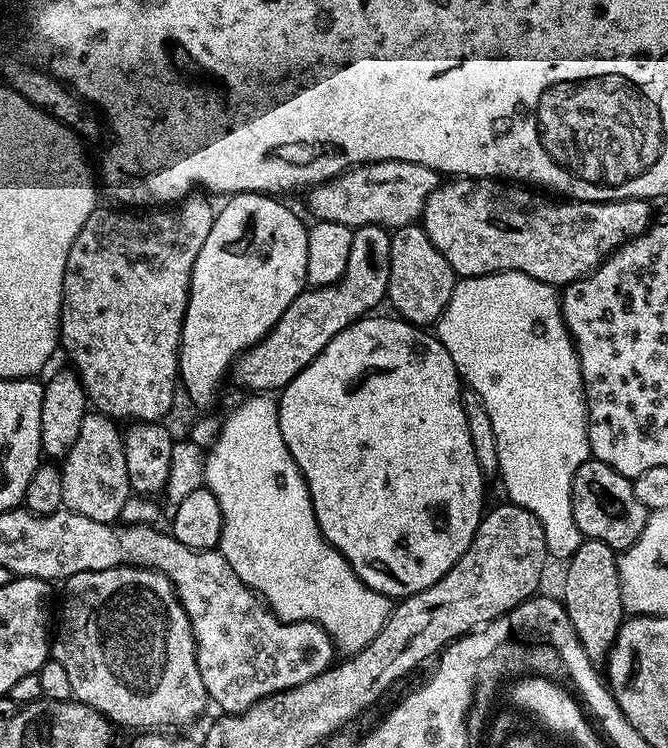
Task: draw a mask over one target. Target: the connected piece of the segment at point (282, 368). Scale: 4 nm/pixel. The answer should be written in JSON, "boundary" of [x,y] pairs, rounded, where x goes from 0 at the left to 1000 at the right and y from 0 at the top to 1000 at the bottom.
{"boundary":[[[564,299],[531,306],[524,324],[524,345],[518,350],[518,361],[512,372],[500,380],[457,384],[455,389],[446,393],[446,398],[434,404],[428,420],[416,425],[413,434],[379,465],[371,465],[361,476],[353,477],[344,493],[344,508],[353,512],[350,515],[365,521],[373,519],[370,523],[377,527],[401,527],[409,523],[406,519],[425,520],[448,497],[458,495],[458,489],[464,489],[464,484],[470,484],[470,479],[476,479],[476,473],[482,473],[494,452],[518,441],[518,436],[524,436],[533,428],[561,418],[567,413],[563,410],[569,405],[572,408],[576,405],[581,393],[585,322],[587,310]]]}

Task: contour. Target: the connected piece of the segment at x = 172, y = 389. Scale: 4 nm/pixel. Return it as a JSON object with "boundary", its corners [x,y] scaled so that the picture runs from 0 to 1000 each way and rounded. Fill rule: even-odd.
{"boundary":[[[283,259],[274,267],[241,277],[238,281],[216,281],[205,286],[198,281],[175,281],[172,277],[145,277],[144,282],[129,291],[129,302],[117,307],[117,318],[111,318],[111,329],[105,329],[105,340],[99,345],[96,357],[96,376],[93,377],[93,409],[90,410],[90,453],[93,471],[102,475],[106,491],[118,503],[123,516],[129,521],[133,536],[142,549],[156,552],[174,564],[240,564],[246,555],[257,545],[257,533],[266,529],[266,499],[269,496],[269,448],[275,434],[275,421],[281,413],[281,393],[287,382],[287,362],[290,350],[296,345],[296,334],[302,334],[308,318],[314,314],[314,302],[320,302],[325,279],[317,278],[305,259]]]}

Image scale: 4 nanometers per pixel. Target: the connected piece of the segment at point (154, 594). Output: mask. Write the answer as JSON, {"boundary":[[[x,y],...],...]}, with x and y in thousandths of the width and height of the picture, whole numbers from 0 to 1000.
{"boundary":[[[180,754],[165,762],[135,762],[123,767],[111,767],[94,777],[96,798],[90,802],[90,830],[82,830],[81,849],[75,856],[75,877],[99,896],[105,906],[105,922],[109,932],[121,941],[147,949],[166,963],[169,969],[186,973],[204,973],[198,976],[240,976],[244,968],[281,968],[292,957],[305,952],[305,945],[313,945],[311,924],[302,912],[302,901],[296,896],[293,884],[293,854],[287,846],[287,833],[272,810],[272,805],[263,798],[263,786],[247,773],[241,765],[229,759],[207,759],[195,754]]]}

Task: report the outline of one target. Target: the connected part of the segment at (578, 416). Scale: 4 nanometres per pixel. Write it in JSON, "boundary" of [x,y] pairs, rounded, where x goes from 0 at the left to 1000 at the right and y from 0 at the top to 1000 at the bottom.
{"boundary":[[[780,364],[696,369],[684,373],[674,404],[650,434],[650,448],[668,463],[668,473],[674,473],[690,509],[710,520],[728,541],[728,553],[734,553],[740,568],[740,586],[746,586],[746,642],[760,656],[759,667],[805,693],[822,745],[828,750],[850,750],[871,721],[856,680],[859,628],[883,614],[883,606],[868,480],[838,418],[834,386]]]}

